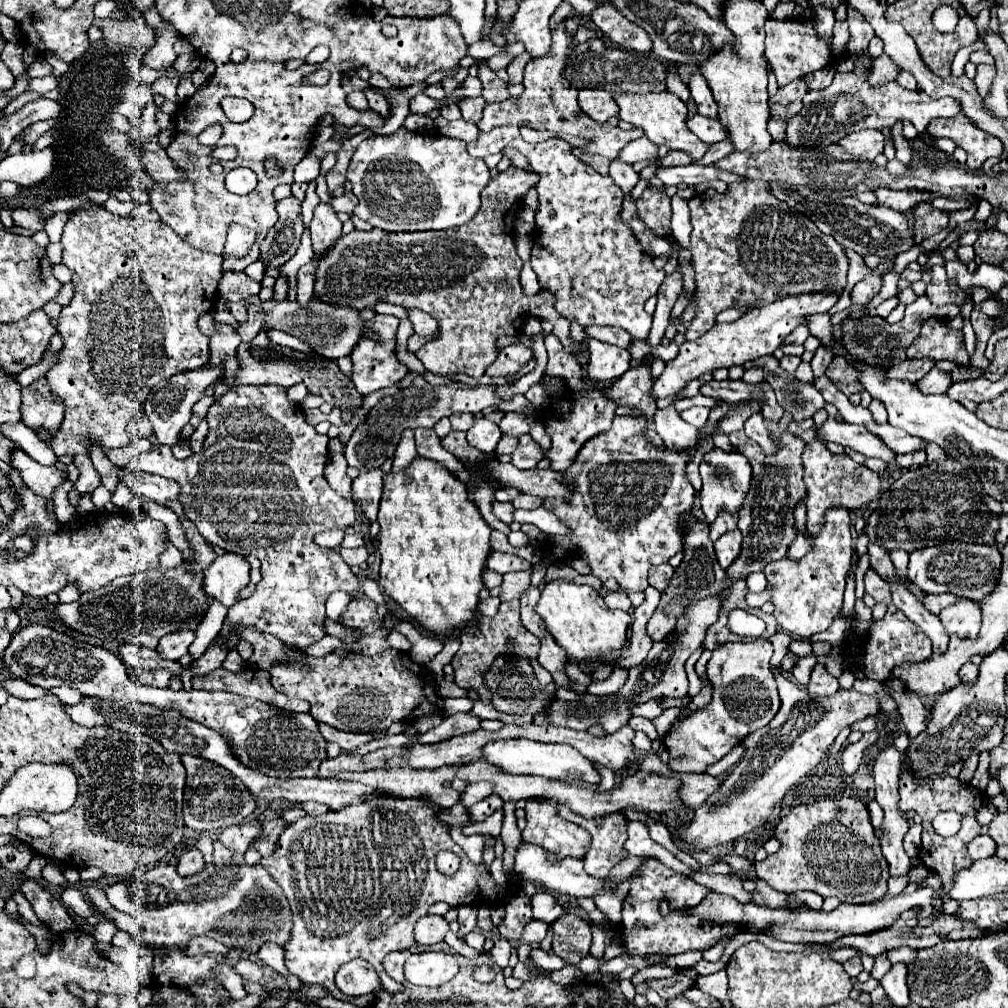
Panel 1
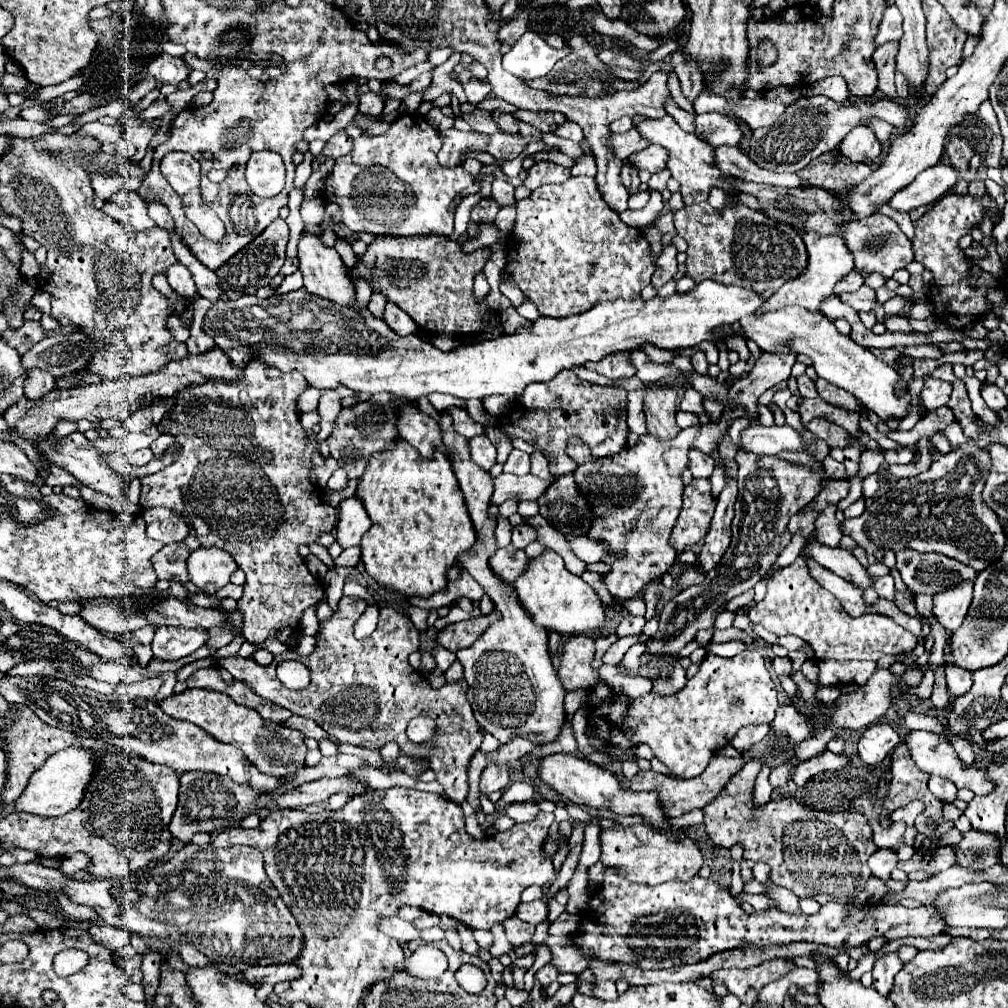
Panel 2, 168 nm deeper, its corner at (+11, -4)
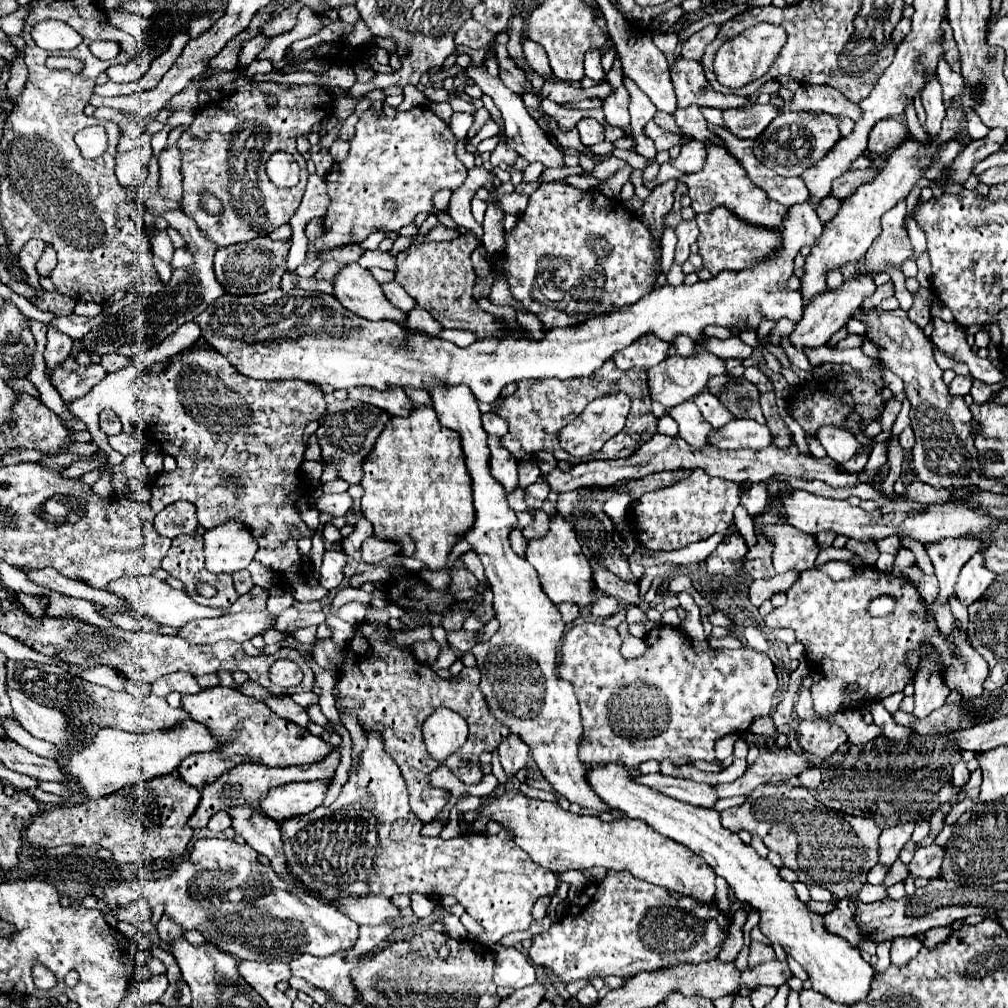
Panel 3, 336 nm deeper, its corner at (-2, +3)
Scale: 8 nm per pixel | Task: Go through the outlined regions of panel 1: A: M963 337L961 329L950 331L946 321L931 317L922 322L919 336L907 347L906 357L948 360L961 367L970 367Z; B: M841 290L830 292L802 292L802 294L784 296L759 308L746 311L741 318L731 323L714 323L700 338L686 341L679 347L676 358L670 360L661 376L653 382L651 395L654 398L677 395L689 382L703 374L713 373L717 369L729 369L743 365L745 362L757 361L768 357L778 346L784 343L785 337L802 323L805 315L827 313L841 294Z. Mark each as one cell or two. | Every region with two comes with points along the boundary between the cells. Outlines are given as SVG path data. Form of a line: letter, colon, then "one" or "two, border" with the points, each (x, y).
A: one
B: one

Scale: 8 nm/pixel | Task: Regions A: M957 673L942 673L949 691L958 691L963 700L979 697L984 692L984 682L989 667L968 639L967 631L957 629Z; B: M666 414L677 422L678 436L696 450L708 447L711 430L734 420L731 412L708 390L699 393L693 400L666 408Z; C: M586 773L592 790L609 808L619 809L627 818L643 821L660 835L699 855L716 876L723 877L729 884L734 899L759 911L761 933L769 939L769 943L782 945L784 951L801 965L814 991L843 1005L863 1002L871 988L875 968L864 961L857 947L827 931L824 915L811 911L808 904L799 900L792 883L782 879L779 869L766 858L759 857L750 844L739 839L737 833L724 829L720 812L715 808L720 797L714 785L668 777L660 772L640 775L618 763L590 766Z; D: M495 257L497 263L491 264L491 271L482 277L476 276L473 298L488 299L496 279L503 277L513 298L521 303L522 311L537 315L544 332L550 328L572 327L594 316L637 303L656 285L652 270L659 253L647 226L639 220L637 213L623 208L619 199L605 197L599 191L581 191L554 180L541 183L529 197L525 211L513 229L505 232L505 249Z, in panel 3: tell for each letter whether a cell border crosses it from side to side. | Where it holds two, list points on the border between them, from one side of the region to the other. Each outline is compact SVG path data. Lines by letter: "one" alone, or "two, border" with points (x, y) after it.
A: one
B: two, border (693, 400), (700, 414), (714, 429)
C: two, border (633, 773), (631, 777), (639, 784), (649, 786), (663, 794), (696, 806), (714, 808)
D: one

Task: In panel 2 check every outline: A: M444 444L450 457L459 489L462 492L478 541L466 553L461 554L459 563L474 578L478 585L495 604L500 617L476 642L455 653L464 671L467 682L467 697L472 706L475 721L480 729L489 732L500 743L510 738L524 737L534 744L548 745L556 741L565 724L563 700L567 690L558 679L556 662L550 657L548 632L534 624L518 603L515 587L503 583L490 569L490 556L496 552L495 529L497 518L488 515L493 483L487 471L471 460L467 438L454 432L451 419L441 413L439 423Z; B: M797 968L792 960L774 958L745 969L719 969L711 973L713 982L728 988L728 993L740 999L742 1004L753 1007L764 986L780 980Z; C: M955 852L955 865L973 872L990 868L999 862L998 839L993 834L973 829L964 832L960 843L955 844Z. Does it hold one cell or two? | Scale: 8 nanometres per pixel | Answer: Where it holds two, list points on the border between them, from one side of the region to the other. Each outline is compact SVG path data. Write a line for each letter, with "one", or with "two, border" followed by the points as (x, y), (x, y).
A: one
B: one
C: one

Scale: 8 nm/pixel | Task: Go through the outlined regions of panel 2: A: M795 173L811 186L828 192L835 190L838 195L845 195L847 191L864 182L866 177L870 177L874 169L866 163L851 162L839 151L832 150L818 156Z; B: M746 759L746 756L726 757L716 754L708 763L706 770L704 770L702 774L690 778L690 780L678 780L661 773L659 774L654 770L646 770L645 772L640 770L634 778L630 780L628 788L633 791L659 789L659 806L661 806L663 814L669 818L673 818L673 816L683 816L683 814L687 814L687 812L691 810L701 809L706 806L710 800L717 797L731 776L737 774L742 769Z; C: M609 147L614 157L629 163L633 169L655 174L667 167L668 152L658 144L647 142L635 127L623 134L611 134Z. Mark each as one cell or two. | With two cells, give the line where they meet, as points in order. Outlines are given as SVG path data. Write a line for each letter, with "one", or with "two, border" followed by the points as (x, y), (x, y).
A: one
B: one
C: two, border (650, 144), (637, 152), (633, 152), (626, 161)

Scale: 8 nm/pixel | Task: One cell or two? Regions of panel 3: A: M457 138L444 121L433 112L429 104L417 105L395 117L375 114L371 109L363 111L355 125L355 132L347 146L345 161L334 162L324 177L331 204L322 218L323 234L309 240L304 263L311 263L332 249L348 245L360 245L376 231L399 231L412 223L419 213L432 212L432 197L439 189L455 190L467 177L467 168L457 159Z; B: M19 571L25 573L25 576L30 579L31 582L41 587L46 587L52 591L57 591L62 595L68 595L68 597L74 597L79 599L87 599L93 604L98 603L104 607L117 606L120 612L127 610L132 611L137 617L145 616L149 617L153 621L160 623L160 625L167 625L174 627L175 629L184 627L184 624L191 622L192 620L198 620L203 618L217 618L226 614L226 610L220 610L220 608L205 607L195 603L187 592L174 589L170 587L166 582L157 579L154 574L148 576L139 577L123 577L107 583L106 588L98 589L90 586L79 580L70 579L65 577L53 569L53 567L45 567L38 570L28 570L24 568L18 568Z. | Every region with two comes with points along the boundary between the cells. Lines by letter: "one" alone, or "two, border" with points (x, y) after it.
A: one
B: two, border (103, 590), (107, 590), (120, 598), (128, 609)

